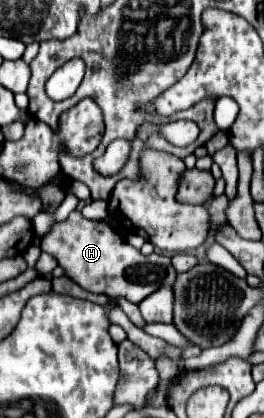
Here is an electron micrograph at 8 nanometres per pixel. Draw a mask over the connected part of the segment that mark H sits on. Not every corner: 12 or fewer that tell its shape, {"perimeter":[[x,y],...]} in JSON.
{"perimeter":[[71,211],[41,249],[87,291],[141,303],[175,283],[107,221]]}

